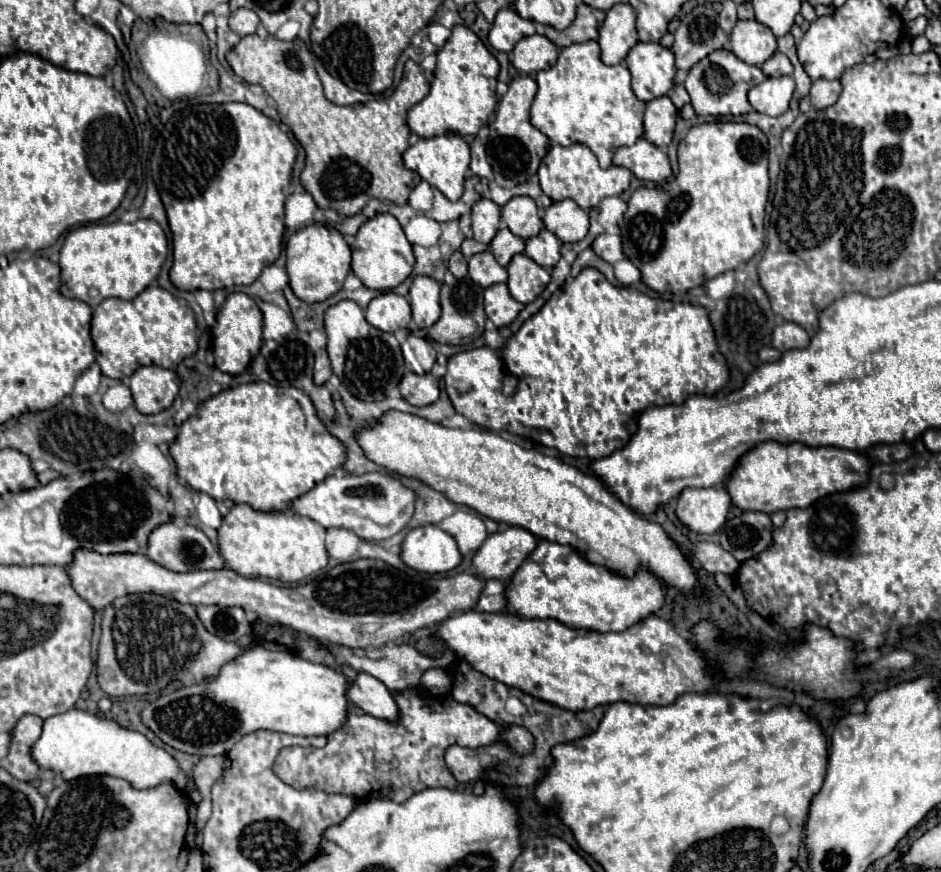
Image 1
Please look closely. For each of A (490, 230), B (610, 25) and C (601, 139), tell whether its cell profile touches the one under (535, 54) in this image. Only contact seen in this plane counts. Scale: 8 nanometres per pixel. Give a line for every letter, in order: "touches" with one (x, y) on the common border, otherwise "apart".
A: apart
B: apart
C: touches (550, 66)

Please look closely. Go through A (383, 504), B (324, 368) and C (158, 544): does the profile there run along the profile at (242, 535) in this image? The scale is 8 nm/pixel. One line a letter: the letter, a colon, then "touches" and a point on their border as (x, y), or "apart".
A: touches (308, 518)
B: apart
C: touches (220, 555)

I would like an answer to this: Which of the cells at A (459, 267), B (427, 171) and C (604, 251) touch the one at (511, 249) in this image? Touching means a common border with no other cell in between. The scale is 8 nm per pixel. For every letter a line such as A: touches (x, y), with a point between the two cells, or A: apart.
A: apart
B: apart
C: apart

